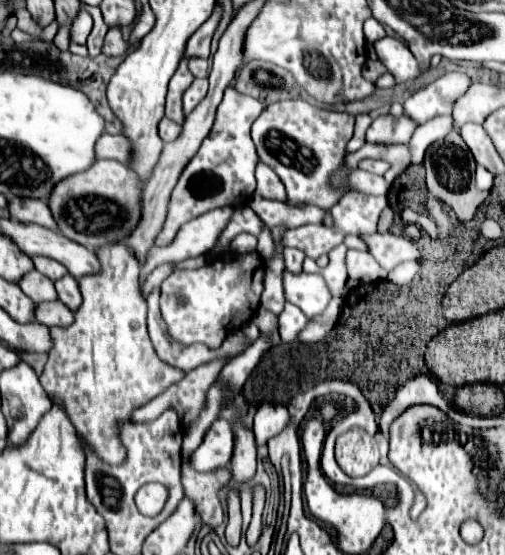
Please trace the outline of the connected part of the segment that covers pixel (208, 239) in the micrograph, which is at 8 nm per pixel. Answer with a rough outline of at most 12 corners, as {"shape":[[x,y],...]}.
{"shape":[[231,207],[185,223],[173,243],[151,247],[141,287],[157,265],[211,251],[229,223]]}

